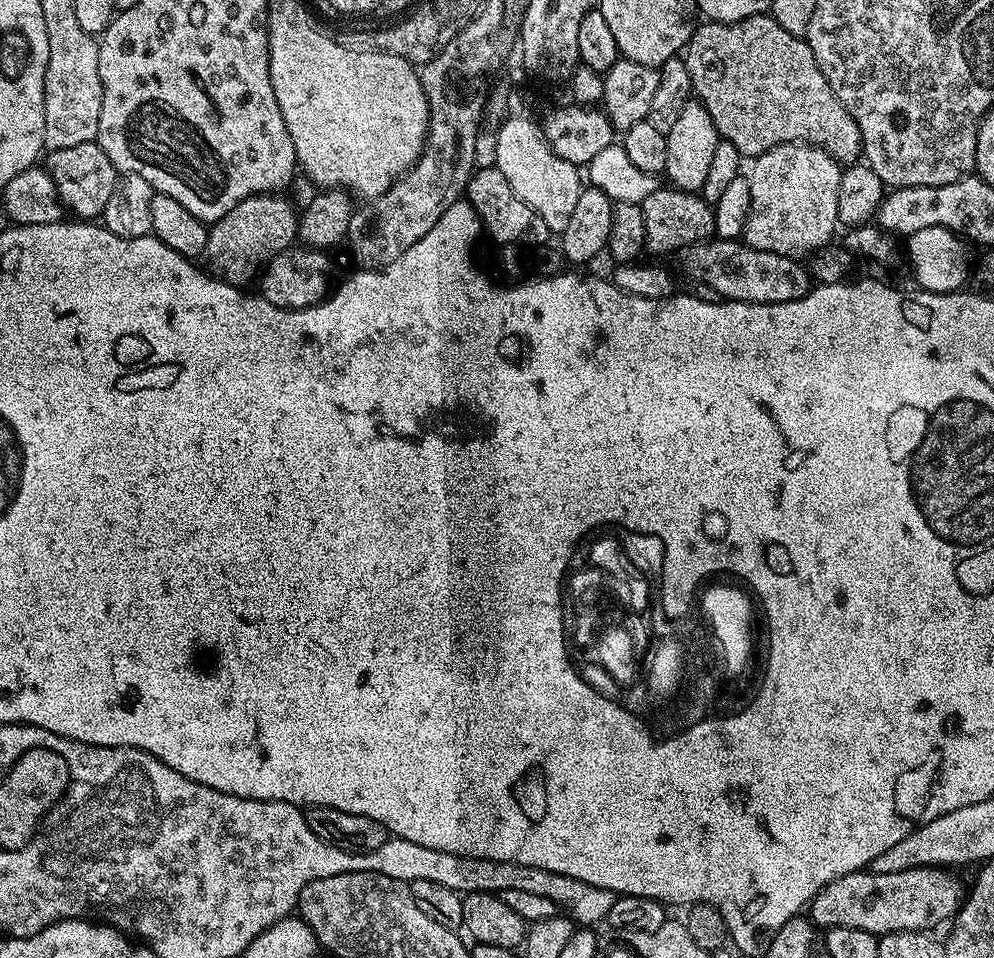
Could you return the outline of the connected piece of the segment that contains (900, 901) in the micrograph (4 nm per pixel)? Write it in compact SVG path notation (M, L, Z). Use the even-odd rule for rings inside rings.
M939 867L902 870L898 874L878 874L871 870L855 872L854 874L846 874L842 878L838 878L834 882L827 884L827 886L824 887L815 898L813 898L810 905L810 919L812 923L821 930L837 928L838 926L854 926L854 930L866 930L867 932L883 934L885 932L922 932L925 930L935 929L935 924L940 924L943 920L945 920L945 922L951 921L953 917L955 917L956 913L960 911L960 905L963 904L966 899L966 884L964 888L963 882L960 881L958 877L951 876L948 872L951 871L945 870L943 867Z

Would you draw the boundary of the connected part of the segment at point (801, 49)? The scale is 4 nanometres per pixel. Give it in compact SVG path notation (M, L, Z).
M771 14L751 16L733 24L704 22L704 25L701 28L699 25L693 31L692 37L688 39L688 47L684 49L682 59L685 62L686 70L689 71L695 99L706 106L706 110L710 114L710 122L714 122L720 139L729 140L740 152L741 157L755 158L761 156L767 148L773 148L779 144L812 144L816 148L823 150L826 154L833 156L842 166L853 165L861 159L864 143L862 142L862 134L858 130L858 124L854 122L854 118L850 118L846 106L842 106L842 102L838 102L834 90L830 90L830 82L826 82L826 74L822 74L822 70L810 50L807 39L804 36L795 36L794 34L790 34L789 31L784 30Z

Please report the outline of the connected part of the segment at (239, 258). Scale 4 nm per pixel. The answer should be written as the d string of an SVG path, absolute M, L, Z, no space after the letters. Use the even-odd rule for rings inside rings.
M284 194L251 196L208 229L208 241L202 253L207 271L223 284L244 288L257 279L258 273L272 257L282 250L293 247L298 236L298 212ZM257 271L257 272L256 272Z

